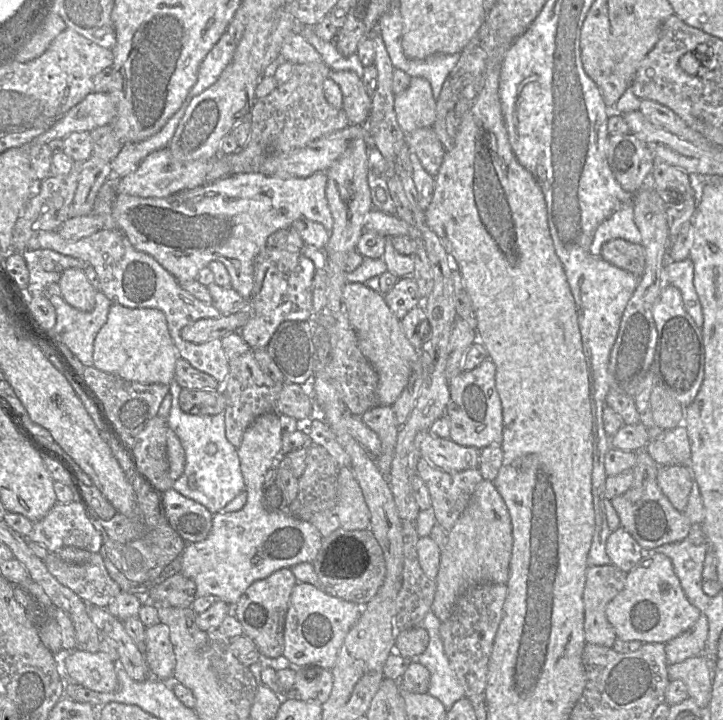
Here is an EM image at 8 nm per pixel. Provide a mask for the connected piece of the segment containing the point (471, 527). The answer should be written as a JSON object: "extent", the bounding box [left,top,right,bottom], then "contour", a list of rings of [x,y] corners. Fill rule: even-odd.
{"extent":[430,479,512,622],"contour":[[[483,479],[473,492],[461,516],[447,532],[447,540],[441,548],[440,566],[435,579],[436,591],[430,611],[443,622],[450,616],[460,594],[468,587],[479,583],[507,584],[512,550],[512,522],[506,503],[494,483]]]}

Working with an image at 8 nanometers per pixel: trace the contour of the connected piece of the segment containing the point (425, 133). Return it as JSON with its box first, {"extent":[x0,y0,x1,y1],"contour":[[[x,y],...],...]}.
{"extent":[406,128,446,178],"contour":[[[420,128],[407,134],[406,143],[425,171],[435,178],[446,151],[433,128]]]}

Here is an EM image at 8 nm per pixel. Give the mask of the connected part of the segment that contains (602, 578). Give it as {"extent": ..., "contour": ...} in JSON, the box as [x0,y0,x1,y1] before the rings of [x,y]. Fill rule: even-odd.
{"extent":[583,564,626,647],"contour":[[[612,564],[587,568],[583,592],[584,636],[587,643],[613,647],[617,635],[606,617],[605,609],[623,589],[626,574]]]}

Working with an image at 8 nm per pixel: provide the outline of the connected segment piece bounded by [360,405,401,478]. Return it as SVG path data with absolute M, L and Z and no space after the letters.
M376 405L364 412L360 418L380 439L381 452L374 458L374 461L379 471L387 478L391 470L401 426L398 425L391 406Z

